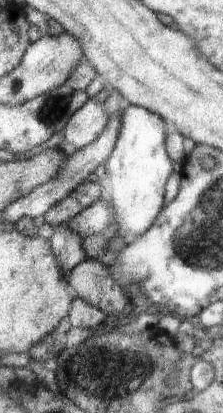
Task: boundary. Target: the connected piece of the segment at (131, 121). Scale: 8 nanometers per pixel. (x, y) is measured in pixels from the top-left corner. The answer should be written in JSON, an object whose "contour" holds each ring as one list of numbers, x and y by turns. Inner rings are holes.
{"contour":[[132,104,125,105,120,114,121,126,114,149,105,161,107,175,103,180,105,197,111,203,118,234,130,239,147,232,163,208,165,185,172,175,172,160,167,152,167,131,171,128,156,113]]}

